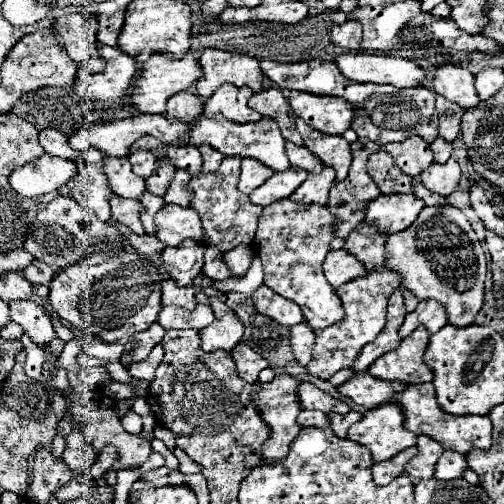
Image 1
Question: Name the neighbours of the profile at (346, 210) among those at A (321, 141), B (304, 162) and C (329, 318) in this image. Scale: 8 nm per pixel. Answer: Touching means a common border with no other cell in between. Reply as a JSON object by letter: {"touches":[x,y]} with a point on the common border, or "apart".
{"A":{"touches":[350,164]},"B":"apart","C":{"touches":[332,214]}}

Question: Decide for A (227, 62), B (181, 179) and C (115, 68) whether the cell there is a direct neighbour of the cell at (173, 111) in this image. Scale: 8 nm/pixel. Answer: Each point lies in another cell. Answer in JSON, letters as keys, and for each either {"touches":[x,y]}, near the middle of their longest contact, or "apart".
{"A":{"touches":[199,95]},"B":"apart","C":"apart"}

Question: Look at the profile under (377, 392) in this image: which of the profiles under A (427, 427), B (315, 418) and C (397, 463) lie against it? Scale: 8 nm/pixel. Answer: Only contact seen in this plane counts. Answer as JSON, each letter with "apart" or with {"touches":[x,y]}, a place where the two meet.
{"A":{"touches":[400,393]},"B":"apart","C":"apart"}

